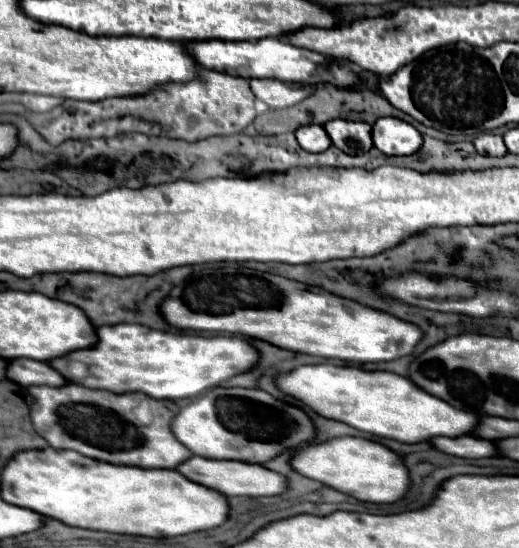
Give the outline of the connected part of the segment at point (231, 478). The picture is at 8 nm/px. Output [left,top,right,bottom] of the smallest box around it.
[178,456,290,498]

